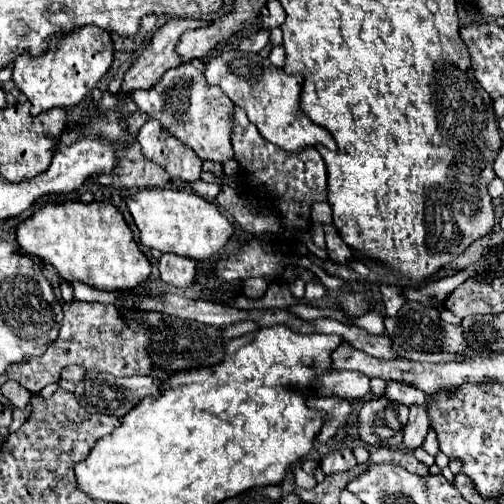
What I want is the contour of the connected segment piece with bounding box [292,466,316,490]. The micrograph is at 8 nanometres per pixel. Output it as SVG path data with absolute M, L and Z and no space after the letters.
M294 468L292 470L294 472L294 480L296 480L296 486L300 486L300 488L314 488L316 486L316 480L314 480L314 476L312 474L306 474L302 468Z

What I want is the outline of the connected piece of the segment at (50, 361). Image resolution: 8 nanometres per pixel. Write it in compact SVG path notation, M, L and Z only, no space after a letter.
M74 302L64 304L64 320L60 336L48 346L42 356L26 358L18 364L12 364L6 370L8 378L24 386L26 390L40 392L46 384L60 380L60 370L70 364L82 364L86 370L100 370L112 376L134 376L152 374L152 360L148 356L150 330L144 324L124 320L116 306L98 304L98 302Z

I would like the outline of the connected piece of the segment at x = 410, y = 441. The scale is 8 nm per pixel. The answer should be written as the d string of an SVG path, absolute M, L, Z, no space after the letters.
M412 404L410 406L410 420L408 420L406 428L404 428L404 444L406 444L406 448L414 450L414 448L422 446L428 428L430 428L430 420L428 420L426 406Z

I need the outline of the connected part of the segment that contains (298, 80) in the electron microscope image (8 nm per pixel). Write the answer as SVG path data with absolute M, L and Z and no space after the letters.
M226 50L206 62L204 72L208 84L218 80L218 86L224 94L240 108L244 108L248 120L258 128L258 132L272 144L284 148L286 152L296 152L306 146L324 144L328 150L334 150L334 138L324 128L318 128L308 116L304 116L300 108L300 92L302 92L302 76L286 74L282 68L270 64L268 58L262 58L256 52L242 50Z

